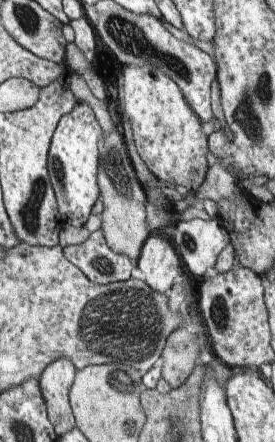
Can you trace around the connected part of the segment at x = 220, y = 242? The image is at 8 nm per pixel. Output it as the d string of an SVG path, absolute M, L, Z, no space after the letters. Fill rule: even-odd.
M212 218L209 222L205 222L203 219L181 221L175 228L170 230L170 235L184 258L186 270L189 270L195 276L203 276L211 266L215 266L215 262L218 262L221 252L229 247L229 234L217 222L217 218Z

